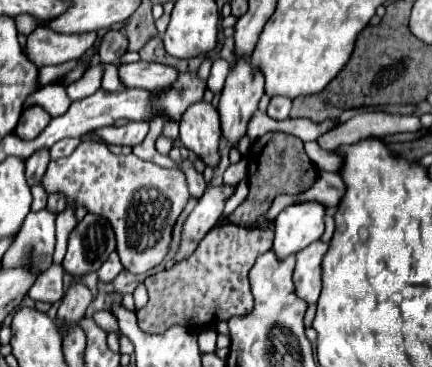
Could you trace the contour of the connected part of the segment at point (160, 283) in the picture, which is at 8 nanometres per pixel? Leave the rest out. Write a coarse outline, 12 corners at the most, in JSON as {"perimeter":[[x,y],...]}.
{"perimeter":[[213,227],[143,281],[145,333],[203,331],[253,311],[247,275],[271,233]]}

